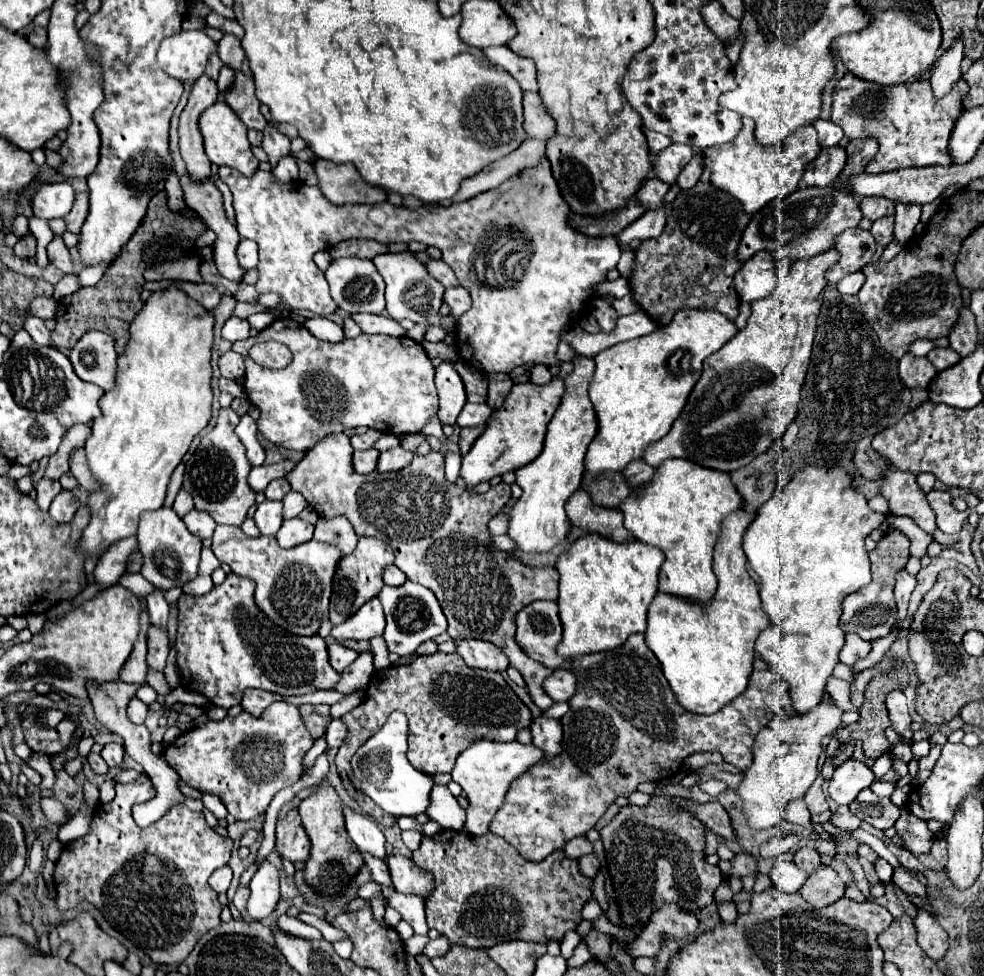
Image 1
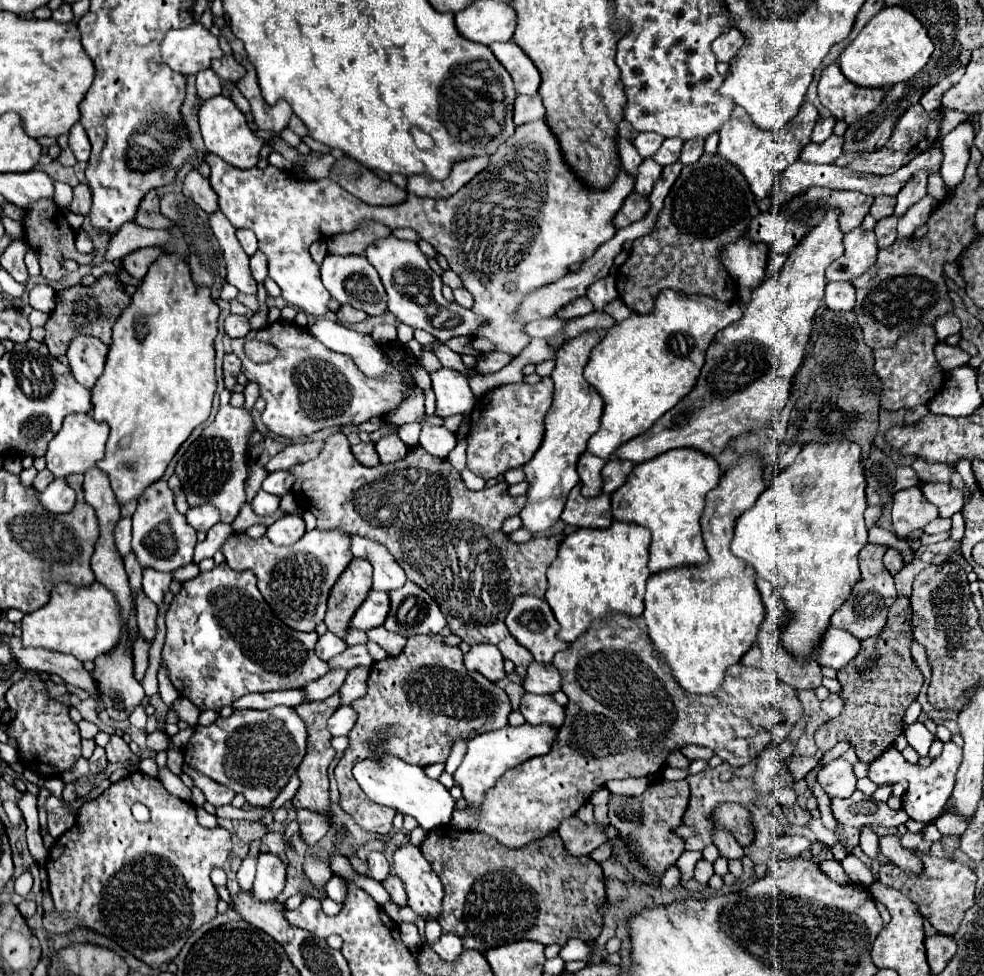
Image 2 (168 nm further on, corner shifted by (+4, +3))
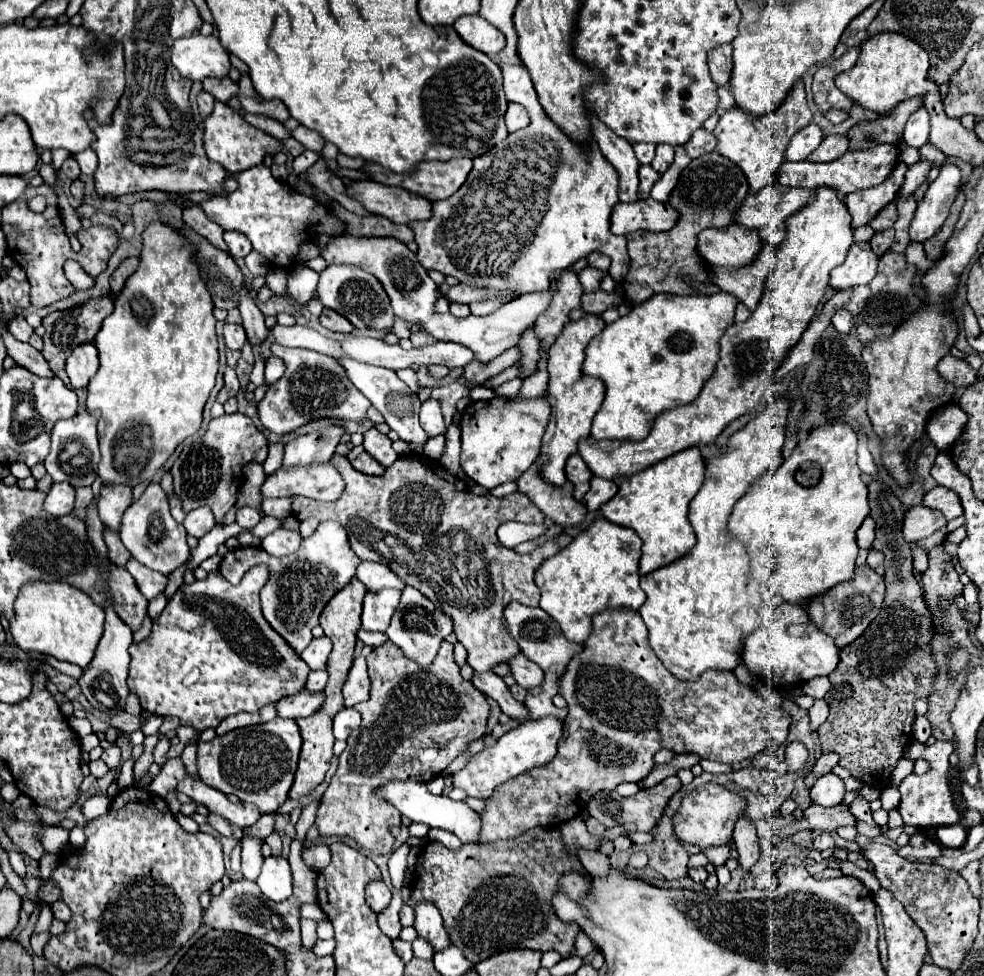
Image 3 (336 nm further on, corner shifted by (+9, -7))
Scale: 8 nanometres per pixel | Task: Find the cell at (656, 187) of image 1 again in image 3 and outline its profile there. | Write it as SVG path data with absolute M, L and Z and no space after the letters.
M639 166L639 200L649 198L649 192L657 180L659 174L651 166Z

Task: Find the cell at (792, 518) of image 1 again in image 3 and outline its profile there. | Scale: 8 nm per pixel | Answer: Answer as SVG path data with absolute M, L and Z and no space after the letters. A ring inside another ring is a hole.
M823 424L809 432L807 440L799 442L789 458L769 474L763 474L759 482L751 484L751 490L735 504L729 518L729 530L739 536L751 556L753 576L767 584L773 592L783 596L791 604L805 604L809 598L819 596L839 582L851 580L855 572L855 558L859 552L855 530L861 526L869 514L867 486L861 480L861 470L857 466L857 432L847 424ZM803 462L821 470L819 482L815 486L801 486L793 476L797 476Z

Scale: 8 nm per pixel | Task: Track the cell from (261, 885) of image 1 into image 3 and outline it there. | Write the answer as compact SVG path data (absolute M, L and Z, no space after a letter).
M283 856L265 858L257 884L269 900L273 900L273 902L287 900L291 896L291 888L293 888L293 876L291 876L287 858L283 858Z

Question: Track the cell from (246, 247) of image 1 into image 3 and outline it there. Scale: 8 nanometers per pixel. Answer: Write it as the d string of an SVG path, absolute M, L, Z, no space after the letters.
M235 230L225 232L225 242L227 242L229 252L231 252L233 258L245 258L253 248L251 242L247 240L247 236L241 234L241 232L235 232Z

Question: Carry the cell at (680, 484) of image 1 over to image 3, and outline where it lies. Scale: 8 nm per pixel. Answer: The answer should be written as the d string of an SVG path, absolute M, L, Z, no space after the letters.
M697 446L691 450L681 450L679 454L671 454L663 462L649 466L637 474L627 478L615 478L619 486L615 498L601 506L603 516L619 526L633 528L643 540L643 556L641 556L641 574L649 574L679 556L685 556L695 546L695 532L687 518L689 502L701 490L705 474L705 462Z

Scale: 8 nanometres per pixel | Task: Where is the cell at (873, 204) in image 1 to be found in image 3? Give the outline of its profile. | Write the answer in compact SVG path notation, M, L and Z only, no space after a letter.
M889 204L875 216L875 220L871 220L871 228L875 232L887 230L887 228L891 228L895 224L895 220L897 220L897 208L895 208L895 204Z

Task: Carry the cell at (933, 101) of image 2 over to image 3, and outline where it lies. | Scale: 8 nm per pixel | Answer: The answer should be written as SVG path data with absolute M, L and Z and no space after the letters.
M919 108L915 114L911 114L911 118L905 124L903 142L907 146L921 148L923 144L927 144L927 138L929 138L929 114L927 110Z

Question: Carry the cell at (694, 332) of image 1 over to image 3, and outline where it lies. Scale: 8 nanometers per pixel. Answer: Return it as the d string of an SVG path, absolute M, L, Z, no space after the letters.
M717 292L711 296L655 294L647 302L633 306L627 316L607 324L603 332L597 334L585 348L583 374L603 378L605 382L605 400L593 418L591 436L597 440L645 438L657 414L693 402L699 396L703 382L707 382L715 370L715 362L719 360L719 338L733 324L737 304L737 298L727 292Z

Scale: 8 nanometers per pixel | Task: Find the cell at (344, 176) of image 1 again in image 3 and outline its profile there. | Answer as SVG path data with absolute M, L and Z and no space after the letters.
M357 180L347 188L347 192L369 212L381 214L395 224L409 224L431 216L431 202L405 188L393 188L371 180Z

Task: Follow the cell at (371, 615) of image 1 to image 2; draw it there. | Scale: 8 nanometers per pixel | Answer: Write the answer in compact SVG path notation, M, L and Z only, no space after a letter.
M372 590L368 598L362 602L362 606L356 610L354 618L350 620L350 628L358 628L366 632L370 628L382 626L388 616L388 608L390 608L388 594Z

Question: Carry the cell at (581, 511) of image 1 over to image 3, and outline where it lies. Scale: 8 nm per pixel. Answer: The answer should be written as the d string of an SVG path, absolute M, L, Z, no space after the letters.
M539 454L537 462L533 462L525 474L521 474L521 478L517 480L519 492L527 494L529 500L555 524L577 526L579 522L583 522L587 510L581 502L573 498L571 482L565 482L563 486L553 486L545 478L541 478L541 466L545 462L547 458Z

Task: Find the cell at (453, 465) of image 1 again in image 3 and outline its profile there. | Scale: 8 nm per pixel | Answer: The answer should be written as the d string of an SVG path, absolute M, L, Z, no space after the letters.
M341 358L339 362L347 370L349 380L357 386L357 390L361 394L365 394L371 400L371 404L383 414L383 418L389 424L389 428L395 430L401 440L415 442L415 444L427 442L427 436L425 436L425 432L423 432L423 428L419 424L419 406L421 406L421 402L417 398L417 392L413 392L403 380L399 380L393 370L361 364L361 362L351 360L351 358Z

